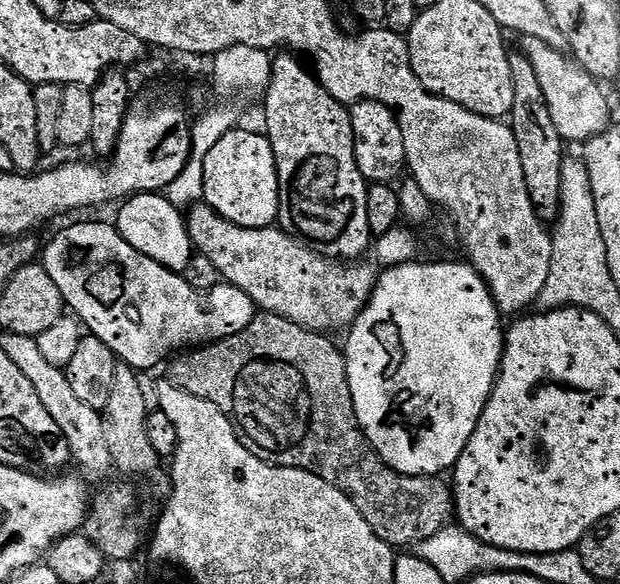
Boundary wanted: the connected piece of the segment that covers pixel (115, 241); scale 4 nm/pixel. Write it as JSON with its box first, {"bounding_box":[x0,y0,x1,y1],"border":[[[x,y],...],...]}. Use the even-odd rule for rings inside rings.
{"bounding_box":[43,223,259,372],"border":[[[73,223],[70,227],[63,228],[46,247],[44,244],[43,266],[47,269],[47,273],[51,273],[51,281],[55,281],[55,286],[59,288],[59,293],[63,297],[66,308],[80,320],[84,330],[88,334],[99,337],[99,341],[103,341],[103,345],[107,345],[107,349],[111,349],[120,362],[127,364],[128,367],[134,368],[138,372],[148,372],[153,369],[151,367],[157,367],[161,362],[164,364],[174,353],[181,353],[186,349],[196,349],[207,343],[217,343],[227,337],[235,337],[235,333],[243,333],[243,329],[247,329],[247,325],[251,325],[251,321],[259,313],[259,309],[251,301],[251,297],[247,297],[247,293],[243,293],[243,289],[238,287],[220,285],[210,291],[196,291],[188,285],[184,274],[167,269],[163,265],[159,265],[159,261],[151,261],[151,257],[139,253],[118,233],[116,226],[110,224],[108,227],[105,223]]]}

